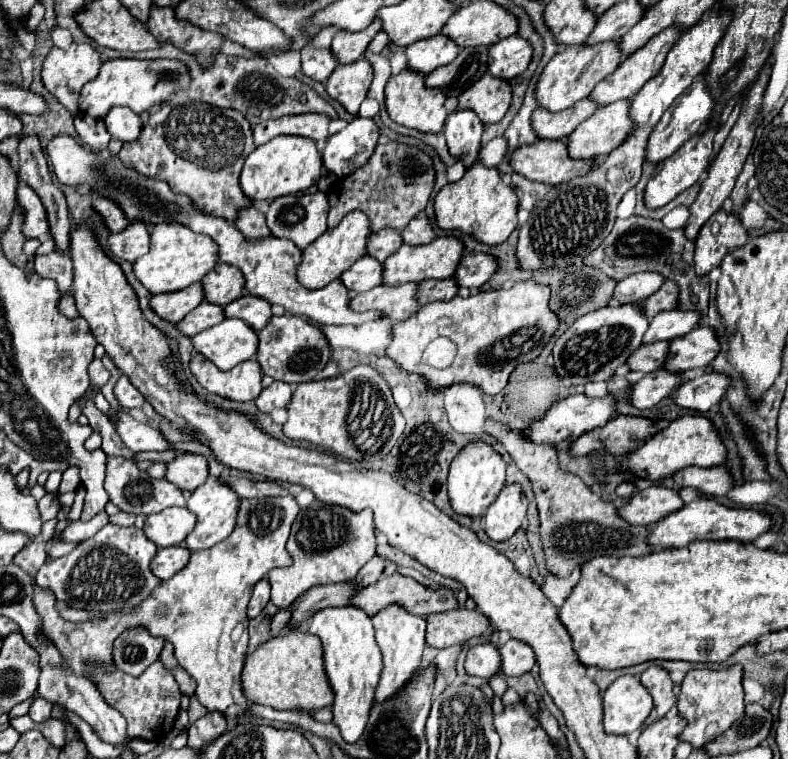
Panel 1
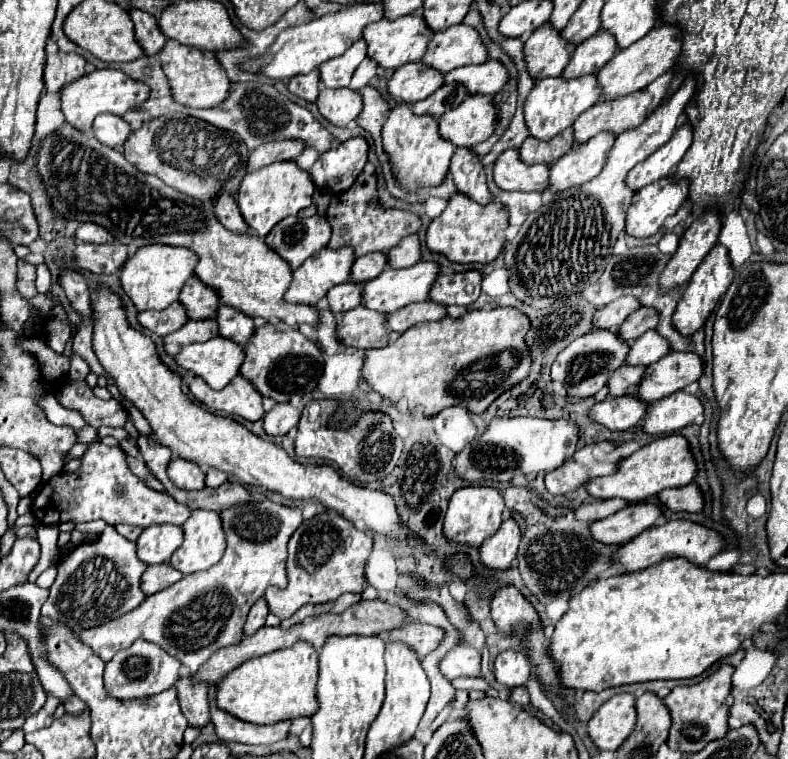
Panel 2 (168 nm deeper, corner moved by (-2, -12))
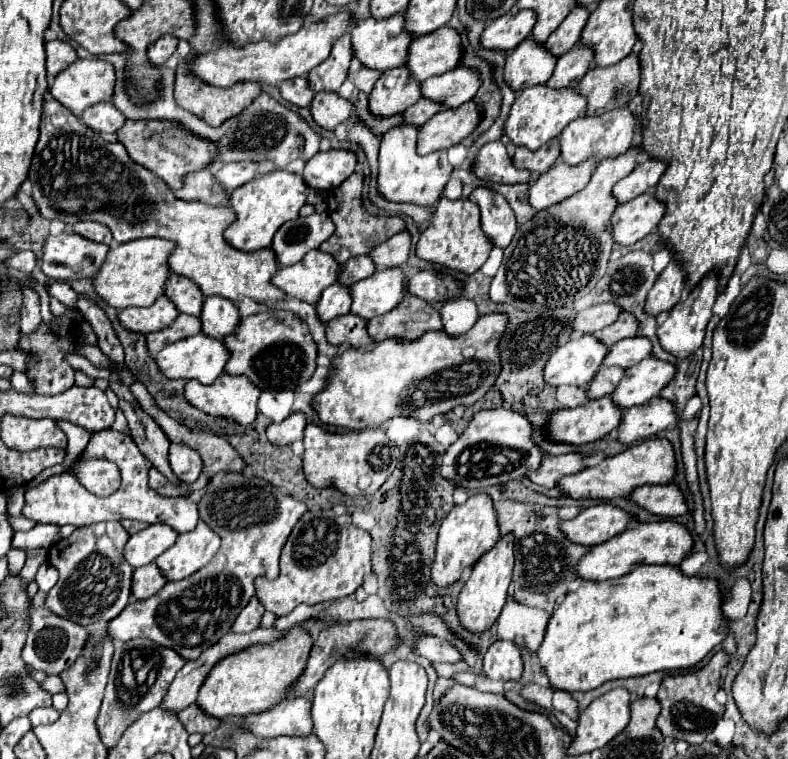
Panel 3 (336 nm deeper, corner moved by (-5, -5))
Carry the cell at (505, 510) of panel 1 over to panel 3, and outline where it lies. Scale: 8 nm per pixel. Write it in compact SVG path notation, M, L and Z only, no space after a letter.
M506 535L506 537L500 537L500 541L486 553L486 557L482 557L474 565L470 579L464 583L464 589L458 595L456 613L464 629L468 629L470 633L484 633L494 625L508 597L508 585L512 581L512 567L514 567L512 537Z

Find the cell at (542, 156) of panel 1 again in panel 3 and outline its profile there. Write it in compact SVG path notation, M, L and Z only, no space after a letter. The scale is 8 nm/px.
M492 141L492 143L484 145L474 159L472 171L482 181L528 183L528 173L524 173L522 169L516 169L512 165L512 159L508 157L502 141Z

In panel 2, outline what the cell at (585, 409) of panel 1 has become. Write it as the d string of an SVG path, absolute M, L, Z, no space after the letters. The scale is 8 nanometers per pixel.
M493 418L489 428L457 454L457 476L473 484L509 482L517 476L549 472L569 460L579 442L579 426L571 420L541 418Z

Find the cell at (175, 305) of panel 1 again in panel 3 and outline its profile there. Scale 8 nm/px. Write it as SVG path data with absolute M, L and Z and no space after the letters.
M164 295L150 307L128 307L118 313L118 321L124 329L134 333L150 333L168 327L178 317L178 309Z

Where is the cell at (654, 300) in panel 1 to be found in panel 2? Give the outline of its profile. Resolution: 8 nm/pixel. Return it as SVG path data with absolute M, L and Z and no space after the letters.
M641 306L637 312L633 312L623 324L621 324L621 338L623 340L635 340L637 336L643 336L647 330L653 330L659 324L659 312L647 306Z

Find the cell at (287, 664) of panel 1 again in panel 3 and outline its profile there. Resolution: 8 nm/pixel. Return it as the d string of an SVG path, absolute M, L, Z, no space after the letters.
M292 627L272 643L258 643L222 657L204 679L196 705L216 719L246 717L278 705L278 701L284 699L286 691L290 689L292 681L296 681L296 677L304 671L312 645L314 641L306 629Z

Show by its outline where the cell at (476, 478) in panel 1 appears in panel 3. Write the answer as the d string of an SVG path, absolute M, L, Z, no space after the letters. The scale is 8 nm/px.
M484 493L472 495L464 505L456 505L438 531L436 559L432 563L432 581L438 587L448 587L456 583L464 571L464 567L472 567L484 553L488 553L496 541L500 539L500 531L496 525L496 513L492 499Z

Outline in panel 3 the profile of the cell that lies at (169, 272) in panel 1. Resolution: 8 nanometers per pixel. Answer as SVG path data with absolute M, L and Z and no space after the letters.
M136 239L110 247L106 261L94 277L98 297L116 309L152 305L152 301L164 293L164 281L168 277L168 253L172 253L172 241L164 239Z

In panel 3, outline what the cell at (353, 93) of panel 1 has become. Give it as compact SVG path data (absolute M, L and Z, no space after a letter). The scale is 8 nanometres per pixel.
M320 91L312 99L310 113L312 113L312 119L322 129L332 131L340 121L344 121L352 115L352 105L350 105L350 101L338 97L338 93Z

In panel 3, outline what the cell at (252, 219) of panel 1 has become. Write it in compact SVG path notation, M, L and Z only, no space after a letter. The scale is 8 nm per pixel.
M208 169L188 173L184 177L182 189L174 191L174 197L182 199L182 201L204 201L208 205L228 203L228 195L220 193L220 189L216 189L216 181L212 181L212 173Z

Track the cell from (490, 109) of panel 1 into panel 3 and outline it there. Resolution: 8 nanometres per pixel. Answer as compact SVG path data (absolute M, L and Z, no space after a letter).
M474 101L460 105L458 109L438 111L426 125L418 131L416 153L428 155L440 149L450 149L468 137L480 123L480 109Z

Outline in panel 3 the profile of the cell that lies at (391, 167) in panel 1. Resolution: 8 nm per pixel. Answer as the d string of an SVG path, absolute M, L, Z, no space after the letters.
M354 171L328 197L328 215L334 221L336 231L334 231L334 235L324 245L320 245L320 251L332 255L340 265L344 265L352 257L370 253L374 249L374 245L380 245L388 237L404 231L404 221L400 217L374 217L374 215L368 215L362 209L362 199L360 199L360 195L362 195L362 179L364 179L362 173Z

